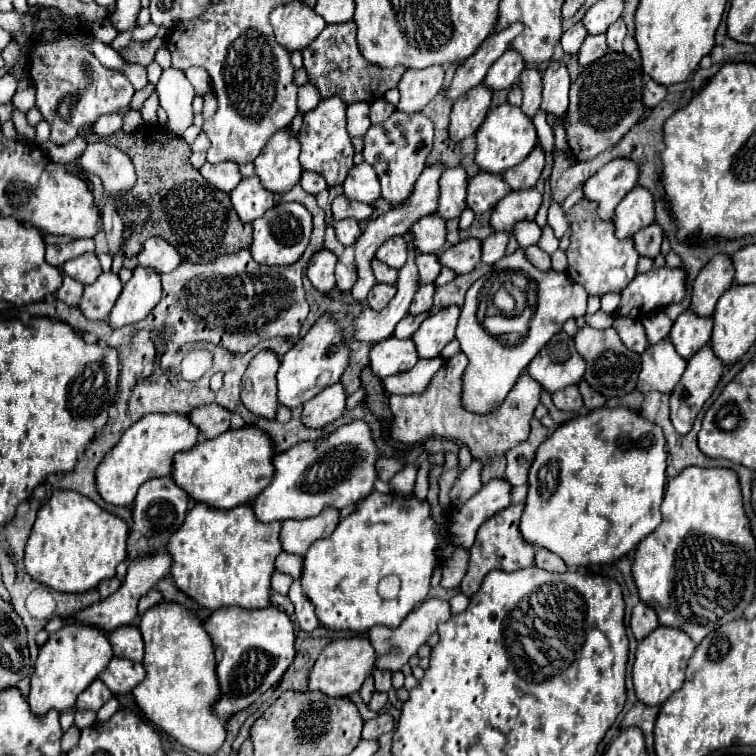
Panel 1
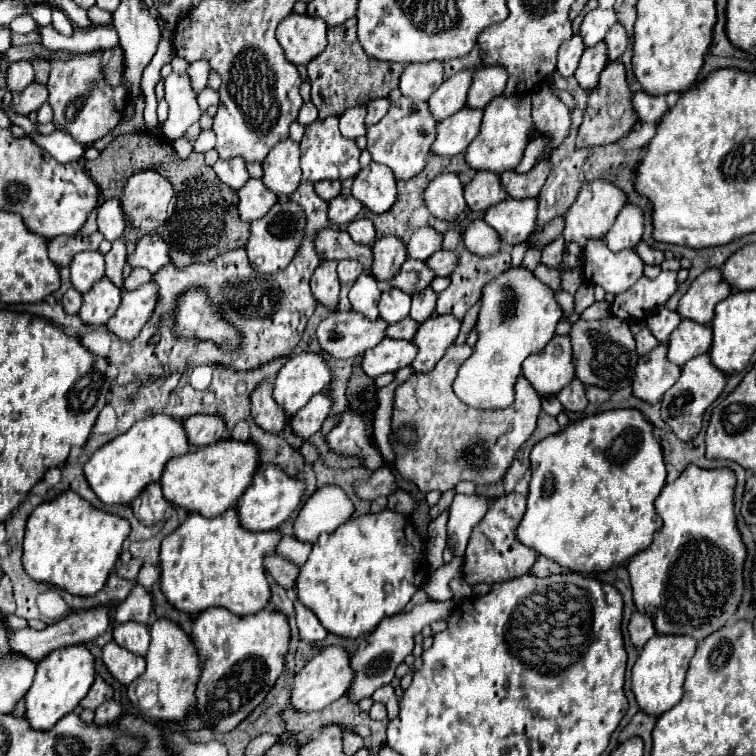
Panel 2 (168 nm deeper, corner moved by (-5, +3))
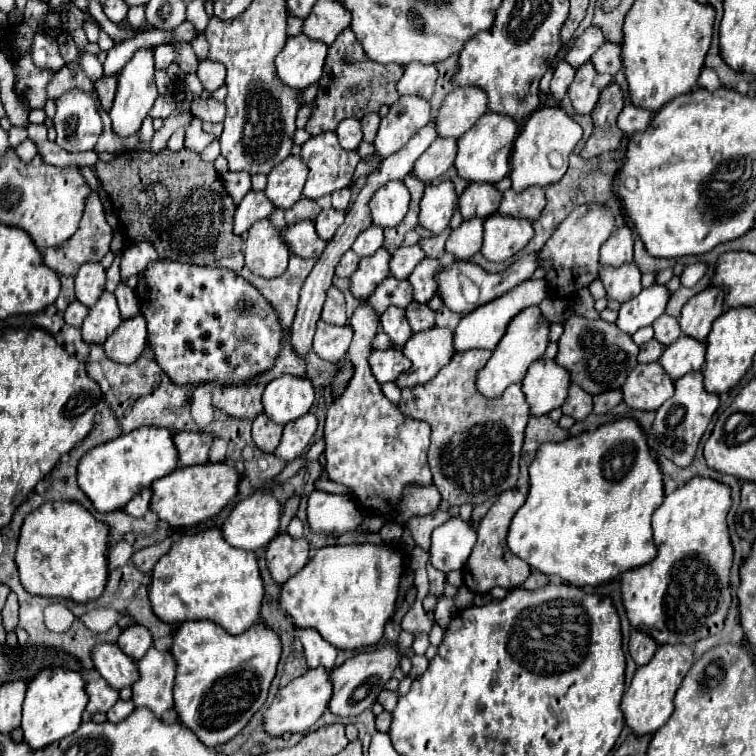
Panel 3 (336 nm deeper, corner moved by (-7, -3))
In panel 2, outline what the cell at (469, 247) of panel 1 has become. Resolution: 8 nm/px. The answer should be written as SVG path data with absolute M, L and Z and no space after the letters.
M438 250L426 260L426 264L436 272L436 276L450 276L452 268L456 268L456 252Z

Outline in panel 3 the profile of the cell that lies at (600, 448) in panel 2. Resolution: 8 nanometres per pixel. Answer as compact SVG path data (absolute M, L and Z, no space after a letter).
M624 418L624 420L612 422L612 424L604 424L594 432L584 432L584 434L572 436L564 442L548 442L546 446L542 446L538 450L534 462L530 464L530 492L526 496L524 506L512 518L512 524L510 524L510 530L508 530L508 548L512 550L512 554L516 554L524 562L528 562L534 570L538 570L546 576L560 576L562 582L572 584L572 586L580 586L580 588L582 586L600 586L604 582L614 580L616 576L620 576L626 570L644 566L646 562L650 562L656 556L656 546L654 546L652 528L650 528L650 516L662 504L662 500L664 500L662 472L660 472L658 464L654 462L654 458L650 456L650 448L646 444L646 438L644 438L638 422L632 420L632 418Z

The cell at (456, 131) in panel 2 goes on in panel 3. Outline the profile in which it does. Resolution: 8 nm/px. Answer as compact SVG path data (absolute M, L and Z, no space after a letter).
M436 138L428 146L428 150L416 160L412 176L416 176L424 184L430 184L454 164L454 158L456 158L456 140Z

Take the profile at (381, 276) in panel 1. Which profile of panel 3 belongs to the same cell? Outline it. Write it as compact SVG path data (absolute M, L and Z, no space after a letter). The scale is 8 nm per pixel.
M300 220L292 226L286 226L282 230L282 240L290 248L290 252L300 258L316 260L316 258L320 258L320 254L326 248L326 242L318 238L312 220Z

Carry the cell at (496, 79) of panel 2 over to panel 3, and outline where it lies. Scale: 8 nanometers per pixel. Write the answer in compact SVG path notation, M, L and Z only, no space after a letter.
M454 88L436 114L436 134L440 138L460 138L488 110L486 92L480 88Z

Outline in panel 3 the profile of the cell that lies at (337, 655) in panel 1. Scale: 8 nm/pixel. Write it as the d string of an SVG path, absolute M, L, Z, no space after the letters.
M314 668L308 670L304 676L292 680L288 686L280 688L276 698L272 700L272 704L268 706L268 710L264 712L264 720L262 720L262 730L272 736L272 738L280 738L286 732L294 734L294 732L308 732L316 720L326 712L328 700L332 696L332 684L330 684L330 674L324 668Z

